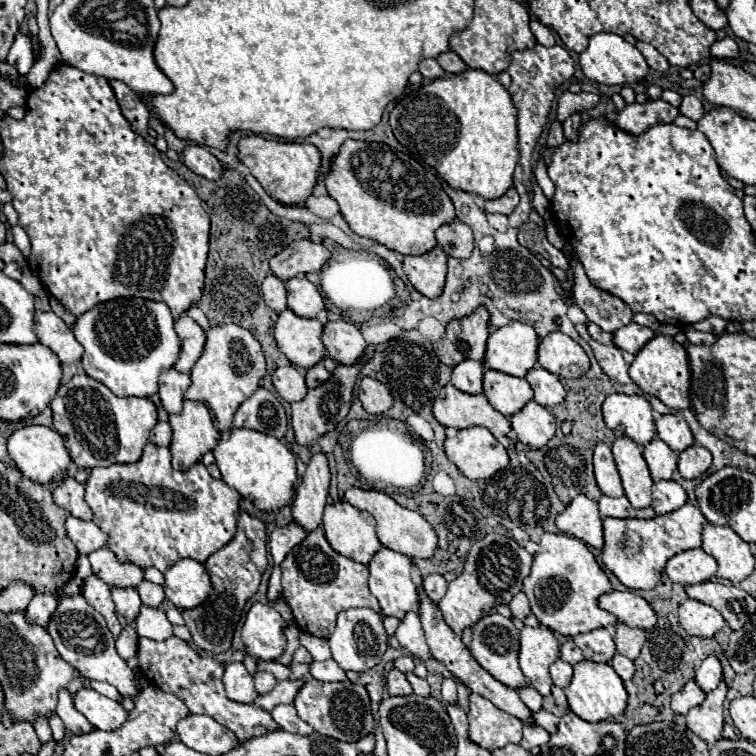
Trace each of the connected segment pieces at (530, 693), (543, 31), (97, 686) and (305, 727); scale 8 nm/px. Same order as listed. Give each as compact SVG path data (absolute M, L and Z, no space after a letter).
M526 686L526 688L520 688L518 690L522 702L532 710L532 712L538 712L542 708L542 696L538 694L538 690L534 686Z
M532 18L530 28L532 28L532 34L536 36L536 40L538 40L542 46L554 46L554 44L556 44L554 34L552 34L544 24L540 24L536 18Z
M92 680L92 682L90 682L90 686L92 686L98 694L104 694L104 696L108 696L108 698L112 698L112 700L118 700L118 698L120 698L118 690L116 690L112 684L108 684L108 682L98 682L98 680Z
M278 704L272 708L272 718L276 720L276 724L282 728L282 730L288 730L288 732L294 732L294 734L302 734L302 736L310 736L314 732L314 728L310 724L306 724L304 720L298 718L296 714L296 708L292 704Z

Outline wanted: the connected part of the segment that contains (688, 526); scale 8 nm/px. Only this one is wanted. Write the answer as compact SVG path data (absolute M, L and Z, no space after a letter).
M686 502L682 508L656 516L652 520L618 520L604 518L604 548L602 564L630 590L650 590L660 582L664 564L678 552L698 548L702 544L702 528L706 518L700 508Z

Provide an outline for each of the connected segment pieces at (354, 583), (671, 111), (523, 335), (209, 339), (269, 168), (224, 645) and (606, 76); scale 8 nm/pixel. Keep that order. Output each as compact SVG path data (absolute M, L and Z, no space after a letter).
M318 526L298 546L294 546L284 562L282 570L282 598L290 606L294 620L302 632L318 638L330 638L336 626L336 614L346 608L374 608L378 612L378 600L368 590L368 568L332 550L324 538L324 528Z
M648 100L646 104L630 104L626 106L618 118L616 126L628 134L642 134L654 124L670 124L678 116L678 108L670 106L664 100Z
M510 322L508 326L490 332L482 366L524 378L526 372L536 364L536 358L538 334L534 328L522 322Z
M238 324L208 328L204 352L190 370L192 386L184 392L184 398L198 400L210 406L216 418L216 428L220 432L228 432L232 430L234 412L248 396L252 396L258 390L264 374L266 374L266 360L258 340L250 332L246 332Z
M244 136L238 142L238 160L250 168L262 188L282 204L302 204L312 194L320 168L320 150L306 142L276 142L262 136Z
M242 512L238 516L236 536L224 548L220 548L216 554L212 554L206 560L204 566L210 574L214 590L206 598L204 604L182 612L182 616L186 620L186 626L190 628L194 644L198 648L202 648L204 652L222 654L222 652L230 650L232 634L234 634L234 628L240 620L242 608L244 608L246 600L256 594L258 584L260 584L260 576L266 570L266 554L268 554L266 544L268 544L268 536L266 536L264 522L248 516L246 512Z
M600 32L590 38L588 48L580 54L580 66L590 80L608 84L608 86L628 86L644 80L648 74L648 64L644 56L638 52L638 48L628 44L622 36L608 34L608 32Z

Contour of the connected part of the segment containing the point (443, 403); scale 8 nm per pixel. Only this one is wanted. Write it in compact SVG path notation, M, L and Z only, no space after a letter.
M446 384L432 404L434 418L442 426L450 428L472 428L482 426L488 428L496 438L506 436L510 432L510 422L498 410L490 406L484 394L464 394L458 392L452 384Z

